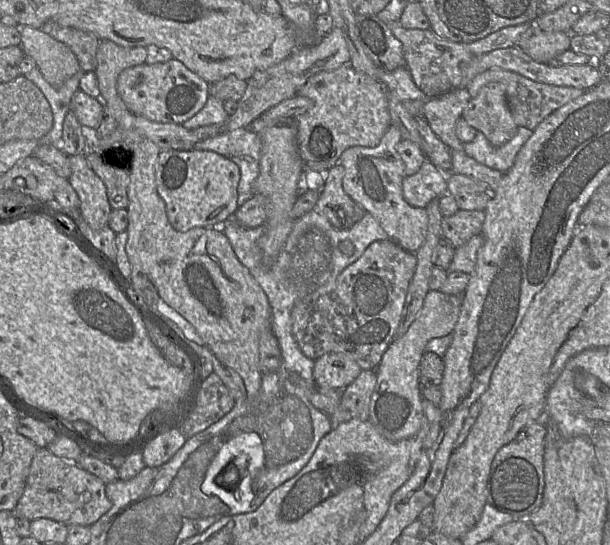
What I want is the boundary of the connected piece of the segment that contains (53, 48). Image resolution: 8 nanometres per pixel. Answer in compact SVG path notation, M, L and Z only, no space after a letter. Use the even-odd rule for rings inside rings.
M20 26L20 33L24 55L35 61L36 67L52 87L61 87L80 70L74 53L66 44L31 26Z

